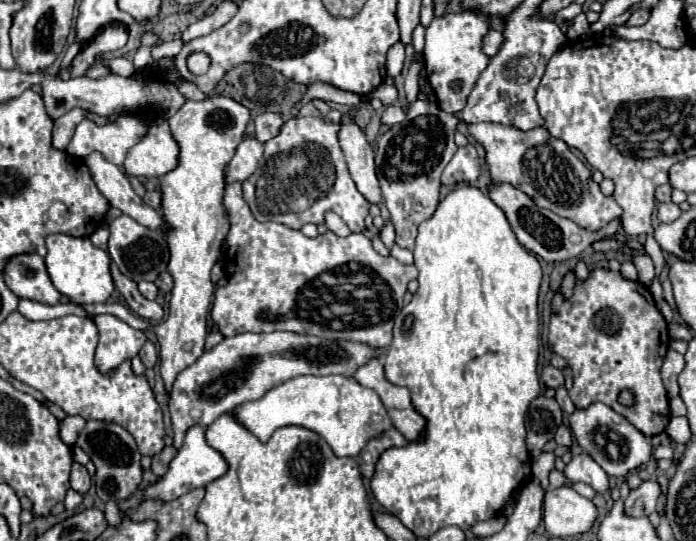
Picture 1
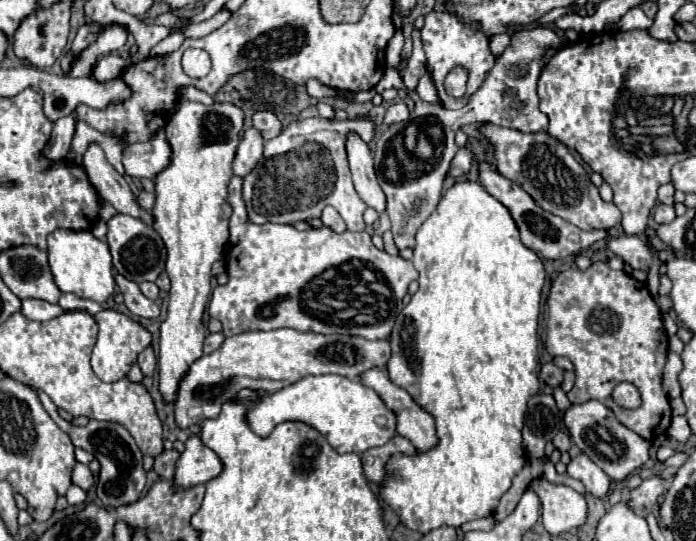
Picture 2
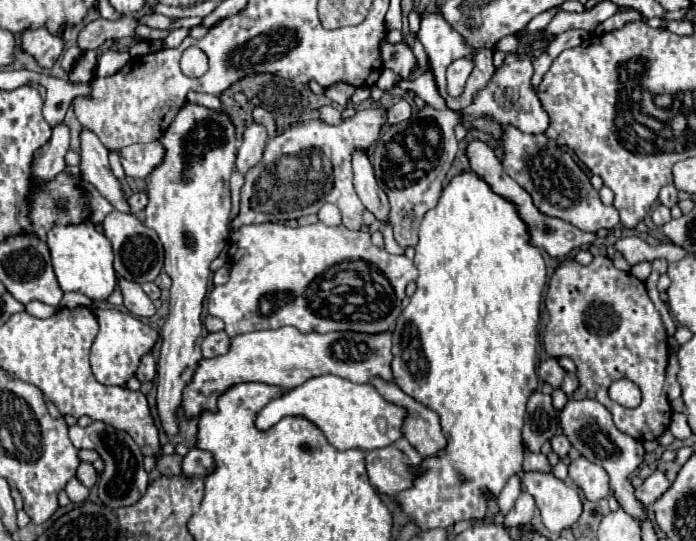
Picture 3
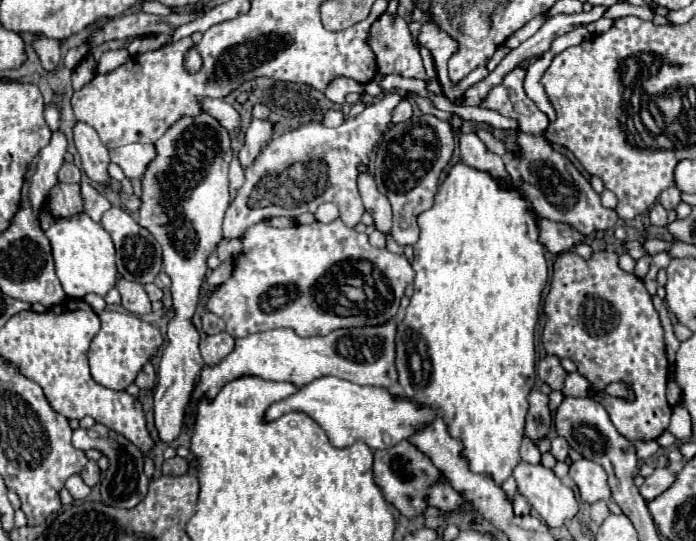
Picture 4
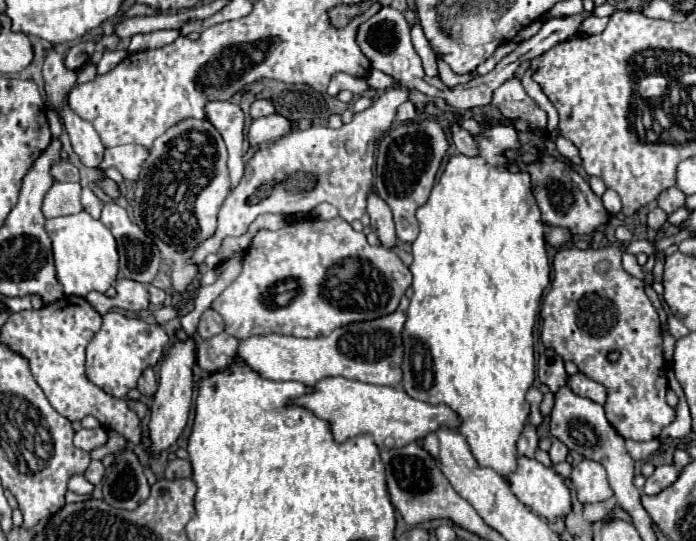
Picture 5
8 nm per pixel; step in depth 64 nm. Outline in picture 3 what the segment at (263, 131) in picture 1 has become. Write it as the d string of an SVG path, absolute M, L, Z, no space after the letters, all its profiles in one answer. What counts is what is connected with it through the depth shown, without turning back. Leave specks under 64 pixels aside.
M254 108L254 122L256 124L262 124L268 132L268 138L274 138L276 136L276 122L274 122L274 116L264 110L264 108Z

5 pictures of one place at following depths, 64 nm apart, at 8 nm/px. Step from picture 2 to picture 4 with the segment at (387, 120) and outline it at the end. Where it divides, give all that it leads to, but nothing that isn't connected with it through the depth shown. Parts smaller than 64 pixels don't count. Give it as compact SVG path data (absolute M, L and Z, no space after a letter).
M404 98L404 100L394 108L394 112L392 112L392 122L394 122L394 124L404 122L404 120L410 120L410 116L412 116L412 106L410 106L410 102Z

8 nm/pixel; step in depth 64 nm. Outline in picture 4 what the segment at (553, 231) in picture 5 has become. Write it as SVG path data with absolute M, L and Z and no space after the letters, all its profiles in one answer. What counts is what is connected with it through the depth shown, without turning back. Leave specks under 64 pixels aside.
M538 218L538 228L540 228L540 244L546 246L546 250L554 256L572 250L576 244L584 242L586 236L576 232L572 226L562 224L562 222L554 222L554 220L544 220Z

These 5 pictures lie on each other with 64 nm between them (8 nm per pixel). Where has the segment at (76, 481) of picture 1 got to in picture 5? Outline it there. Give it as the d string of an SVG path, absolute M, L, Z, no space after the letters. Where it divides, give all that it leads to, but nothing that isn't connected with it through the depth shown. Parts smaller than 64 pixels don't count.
M90 462L90 466L86 468L86 472L84 472L84 476L86 476L86 480L90 482L90 484L98 484L100 480L102 480L102 476L104 476L104 466L102 466L102 462Z

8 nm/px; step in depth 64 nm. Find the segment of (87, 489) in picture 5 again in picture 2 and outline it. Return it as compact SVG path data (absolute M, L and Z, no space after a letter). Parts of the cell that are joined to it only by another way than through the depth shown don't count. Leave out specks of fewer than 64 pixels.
M70 486L68 492L66 492L66 500L68 500L70 506L78 506L78 504L82 504L86 500L86 492L82 488L78 488L78 486Z

